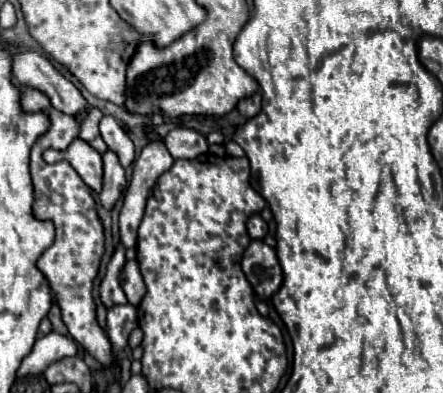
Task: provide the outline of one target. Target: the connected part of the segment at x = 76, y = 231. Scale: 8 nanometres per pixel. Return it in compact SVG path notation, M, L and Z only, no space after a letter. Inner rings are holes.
M33 87L21 89L21 107L25 113L45 113L49 117L49 129L35 141L31 149L31 179L35 187L35 203L33 203L33 215L39 221L51 221L55 225L55 241L51 249L43 251L43 255L37 261L37 269L45 275L49 281L49 287L53 291L53 299L61 309L61 319L65 327L69 329L71 337L81 345L93 359L97 359L101 365L111 369L111 343L107 343L107 331L97 323L97 305L93 301L93 281L99 273L101 255L105 253L105 231L103 223L97 215L95 199L91 195L91 189L81 181L77 171L67 161L57 161L53 165L43 161L43 153L47 149L65 151L75 139L79 139L81 121L71 119L71 115L63 115L61 111L55 111L51 107L51 101L43 91L35 91ZM57 191L65 197L63 205L53 205L49 201L49 193Z

